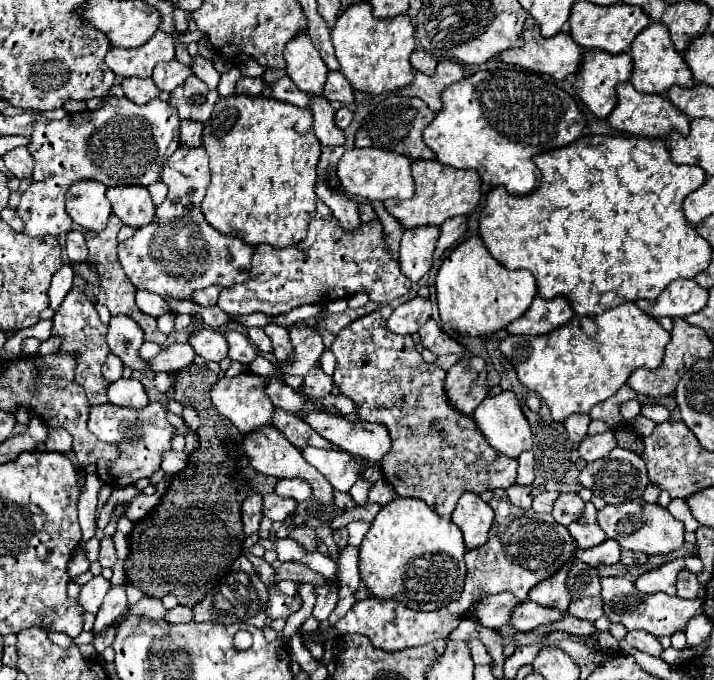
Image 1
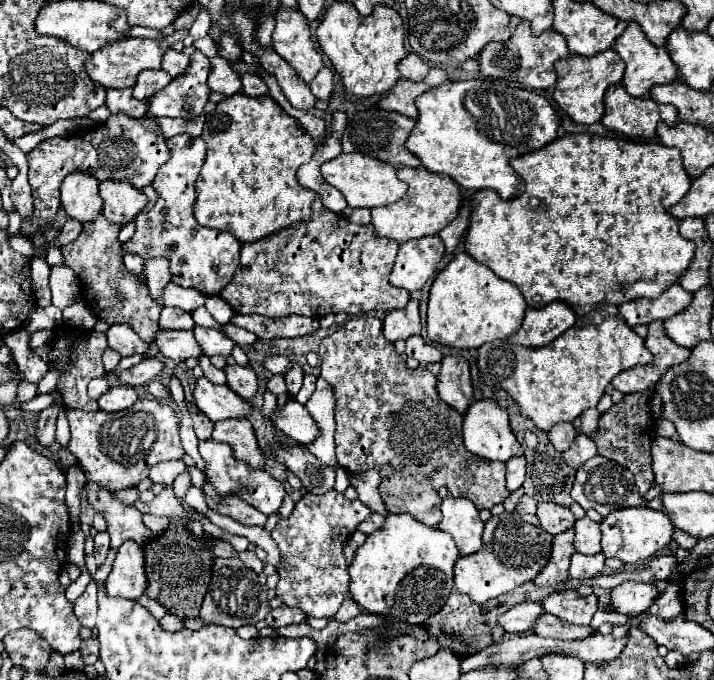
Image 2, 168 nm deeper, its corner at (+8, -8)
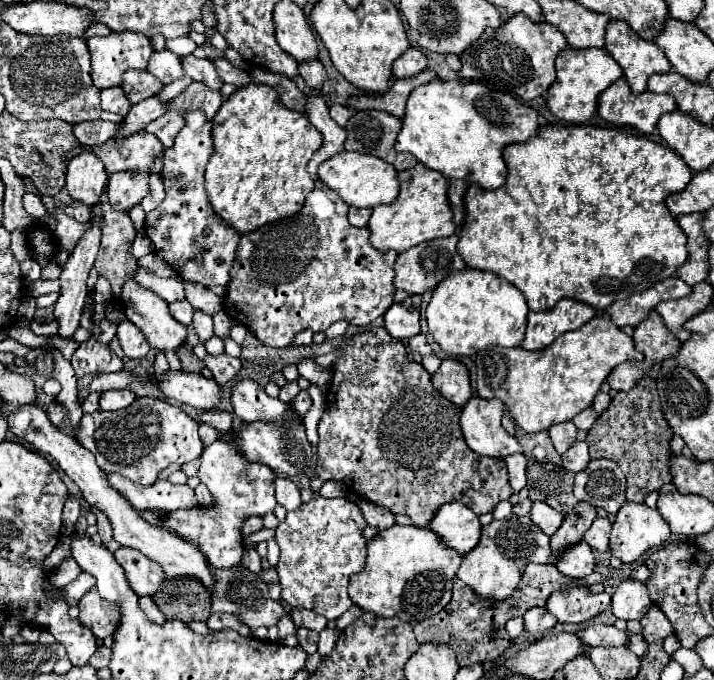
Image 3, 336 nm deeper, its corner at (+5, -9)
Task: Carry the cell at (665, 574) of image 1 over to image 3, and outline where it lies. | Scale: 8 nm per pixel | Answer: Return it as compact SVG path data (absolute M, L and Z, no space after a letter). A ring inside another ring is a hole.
M624 579L612 595L612 613L624 621L642 619L650 607L652 599L646 585L636 579Z

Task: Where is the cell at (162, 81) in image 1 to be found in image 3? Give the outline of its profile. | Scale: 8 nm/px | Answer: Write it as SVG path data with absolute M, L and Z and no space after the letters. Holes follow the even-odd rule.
M126 71L122 75L122 89L130 103L140 103L160 93L162 87L164 85L158 83L158 79L154 79L154 75L150 75L148 71Z

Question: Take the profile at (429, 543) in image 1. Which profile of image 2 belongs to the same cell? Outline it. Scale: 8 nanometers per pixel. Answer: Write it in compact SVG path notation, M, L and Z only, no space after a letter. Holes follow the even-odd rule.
M389 514L383 528L369 534L365 544L355 552L349 566L351 598L371 614L423 624L443 608L447 594L451 594L457 558L457 546L447 532L423 526L409 514Z

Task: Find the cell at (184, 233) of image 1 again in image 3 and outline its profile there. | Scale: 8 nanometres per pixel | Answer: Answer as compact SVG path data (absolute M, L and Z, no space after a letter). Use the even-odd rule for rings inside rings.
M190 111L186 115L186 127L180 129L174 145L164 151L164 167L162 167L160 179L166 189L166 199L154 211L146 213L144 229L148 239L154 245L156 255L160 255L178 273L180 279L196 281L196 283L202 283L204 287L214 287L214 285L226 287L230 283L230 267L236 257L240 235L214 215L204 191L204 169L210 155L214 153L210 129L212 129L212 123L206 121L206 115L202 111Z

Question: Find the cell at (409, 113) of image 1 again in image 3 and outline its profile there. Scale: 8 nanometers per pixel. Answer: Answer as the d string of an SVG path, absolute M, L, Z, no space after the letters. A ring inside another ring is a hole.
M356 111L354 117L346 123L348 137L344 149L376 155L394 165L396 171L406 171L418 161L410 153L398 153L394 149L400 129L400 119L386 111Z

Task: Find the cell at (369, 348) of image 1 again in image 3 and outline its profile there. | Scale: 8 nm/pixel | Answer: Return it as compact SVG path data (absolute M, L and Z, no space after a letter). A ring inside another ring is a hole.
M372 327L370 331L348 335L338 349L342 355L332 365L328 405L318 423L318 477L312 479L312 491L318 491L328 479L340 481L390 513L408 515L416 527L428 527L444 503L460 501L476 515L484 515L514 493L504 459L480 457L466 447L460 431L460 409L434 389L430 373L420 363L408 361L402 341L392 339L384 327Z

